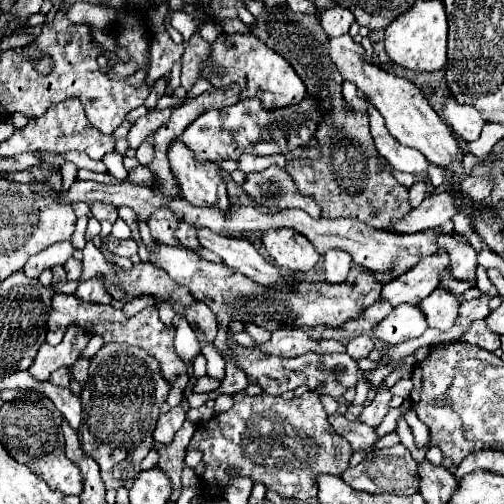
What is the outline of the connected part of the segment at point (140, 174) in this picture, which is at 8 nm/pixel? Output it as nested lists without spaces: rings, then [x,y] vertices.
[[[139,165],[139,167],[135,167],[135,169],[129,171],[127,181],[129,183],[137,183],[137,185],[145,185],[145,187],[153,187],[155,185],[155,175],[147,167]]]

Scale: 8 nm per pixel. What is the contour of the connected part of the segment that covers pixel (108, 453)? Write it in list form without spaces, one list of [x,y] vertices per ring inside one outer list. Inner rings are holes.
[[[105,343],[89,365],[89,379],[81,391],[83,423],[79,443],[101,467],[107,489],[129,485],[141,471],[141,461],[151,451],[153,431],[159,419],[159,405],[167,401],[171,385],[157,373],[159,361],[145,349],[125,343]]]

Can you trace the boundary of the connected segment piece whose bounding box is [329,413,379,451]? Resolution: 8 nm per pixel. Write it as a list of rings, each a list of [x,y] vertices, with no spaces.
[[[335,413],[335,415],[329,415],[329,423],[333,425],[333,429],[345,437],[351,447],[355,451],[361,451],[361,449],[369,449],[375,445],[375,441],[379,439],[375,435],[375,429],[365,425],[365,423],[359,423],[359,421],[347,421],[343,415]]]

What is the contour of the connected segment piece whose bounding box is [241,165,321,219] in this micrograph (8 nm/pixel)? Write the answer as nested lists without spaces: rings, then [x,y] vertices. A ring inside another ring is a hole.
[[[271,165],[259,173],[247,173],[247,179],[241,187],[257,207],[269,207],[271,211],[303,209],[313,219],[321,217],[321,207],[311,197],[299,195],[293,179],[277,165]]]

